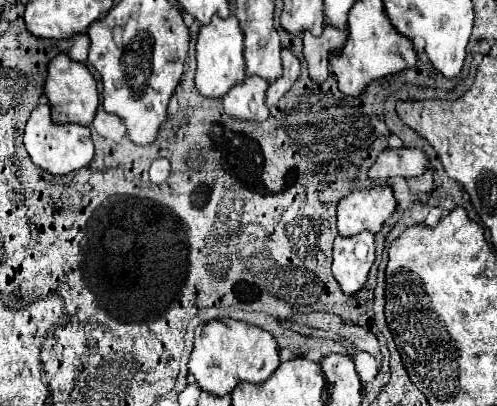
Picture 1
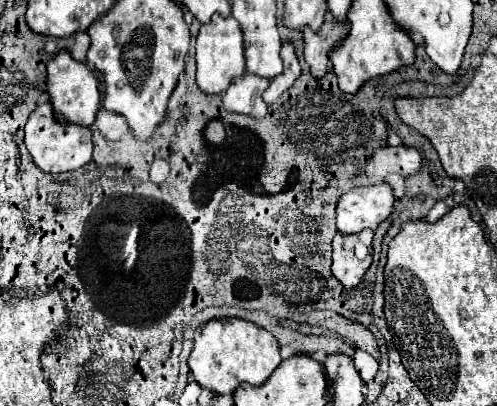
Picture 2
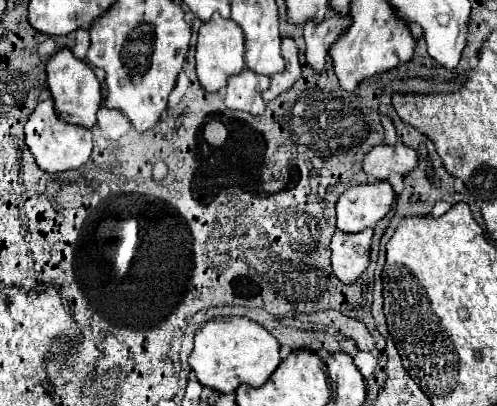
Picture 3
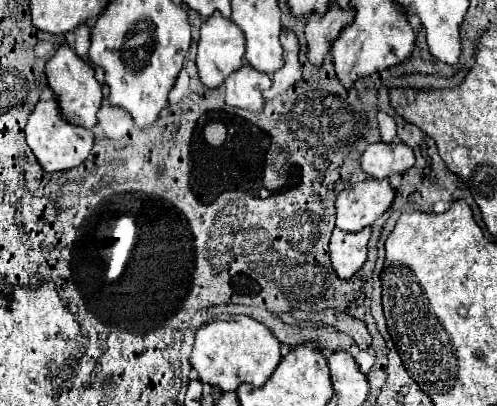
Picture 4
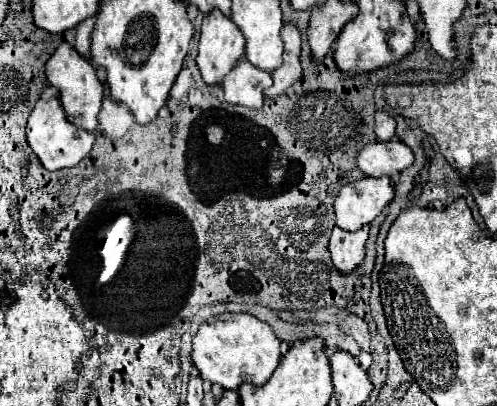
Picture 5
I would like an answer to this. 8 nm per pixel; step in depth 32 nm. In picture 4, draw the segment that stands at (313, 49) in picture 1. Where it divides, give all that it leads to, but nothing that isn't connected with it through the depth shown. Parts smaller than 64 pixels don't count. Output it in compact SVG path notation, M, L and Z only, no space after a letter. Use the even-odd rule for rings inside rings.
M336 4L328 6L324 16L312 14L306 22L304 36L308 44L308 60L312 66L322 66L324 56L330 52L332 42L340 36L340 32L354 20L352 8L340 10Z

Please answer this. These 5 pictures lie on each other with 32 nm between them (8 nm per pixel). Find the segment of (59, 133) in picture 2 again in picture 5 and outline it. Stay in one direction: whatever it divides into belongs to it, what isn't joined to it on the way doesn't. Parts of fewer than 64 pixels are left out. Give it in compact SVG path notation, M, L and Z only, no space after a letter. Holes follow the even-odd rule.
M50 98L50 100L36 102L36 108L32 110L26 124L26 140L28 140L28 146L34 150L34 154L38 156L38 160L42 162L42 166L54 172L54 170L76 166L92 150L94 134L70 124L64 116L64 108L60 108L60 100Z

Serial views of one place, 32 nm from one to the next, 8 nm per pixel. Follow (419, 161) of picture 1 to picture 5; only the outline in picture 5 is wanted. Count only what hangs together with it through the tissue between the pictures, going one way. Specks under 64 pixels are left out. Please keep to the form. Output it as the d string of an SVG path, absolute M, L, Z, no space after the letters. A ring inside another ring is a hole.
M400 140L368 144L358 156L358 168L366 176L374 178L390 176L392 172L402 172L412 162L414 162L412 150Z

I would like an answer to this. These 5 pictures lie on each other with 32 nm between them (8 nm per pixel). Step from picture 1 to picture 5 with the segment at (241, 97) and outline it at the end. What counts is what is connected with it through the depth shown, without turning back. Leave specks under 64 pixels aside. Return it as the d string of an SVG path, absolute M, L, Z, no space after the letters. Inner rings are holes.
M242 58L238 66L222 80L222 90L228 104L258 110L264 104L264 90L270 84L272 78L268 72L258 70L246 58Z

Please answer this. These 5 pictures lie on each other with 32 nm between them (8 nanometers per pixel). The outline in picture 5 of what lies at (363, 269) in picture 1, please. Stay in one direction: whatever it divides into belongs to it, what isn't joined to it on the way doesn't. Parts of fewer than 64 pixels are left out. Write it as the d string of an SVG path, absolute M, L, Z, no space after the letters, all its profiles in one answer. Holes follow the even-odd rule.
M334 226L332 230L332 238L330 238L330 256L332 262L336 266L336 270L340 270L340 274L350 274L354 268L358 268L364 262L366 256L366 240L368 240L368 232L370 228L360 228L358 232L346 232L340 230L338 226Z

